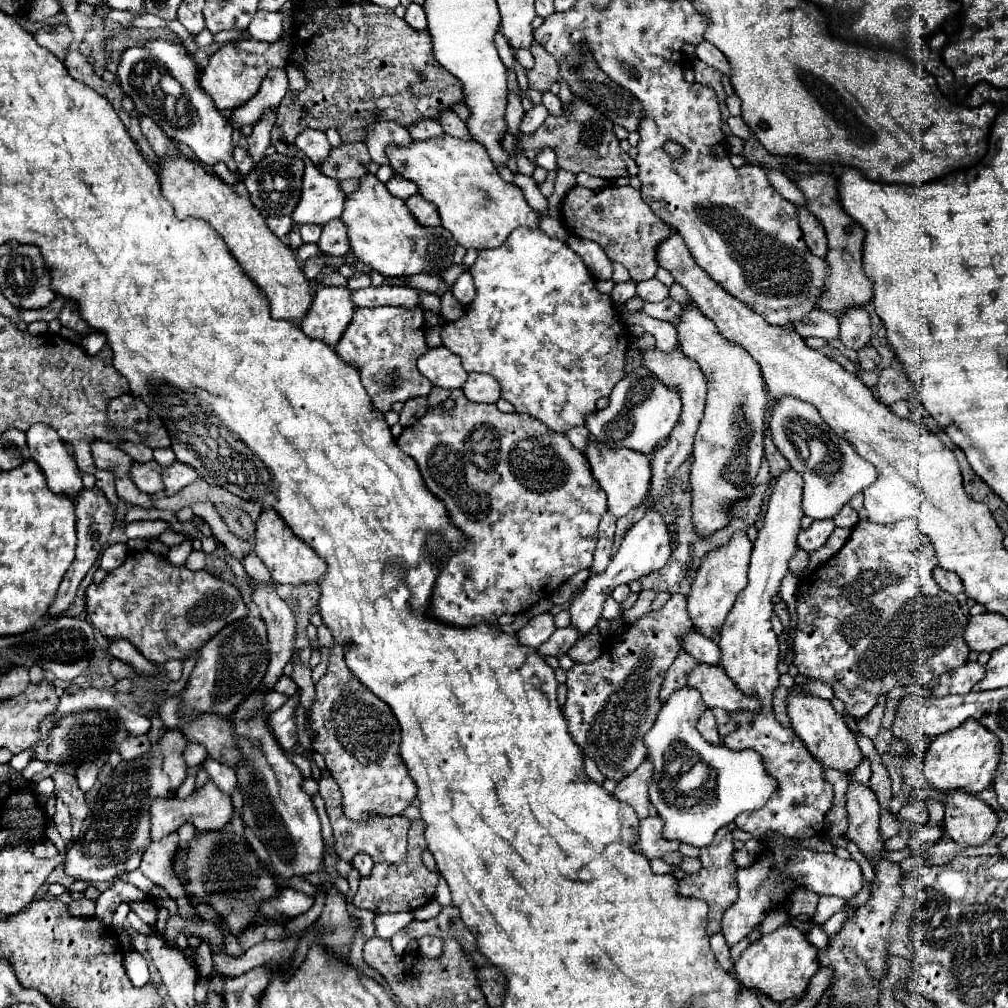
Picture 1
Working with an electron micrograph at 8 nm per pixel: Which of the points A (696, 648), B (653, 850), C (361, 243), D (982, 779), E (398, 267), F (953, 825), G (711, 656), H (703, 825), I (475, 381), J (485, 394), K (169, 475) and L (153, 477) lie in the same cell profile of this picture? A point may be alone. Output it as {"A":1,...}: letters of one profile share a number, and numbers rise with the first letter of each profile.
{"A":1,"B":2,"C":3,"D":4,"E":3,"F":5,"G":1,"H":6,"I":7,"J":7,"K":8,"L":9}

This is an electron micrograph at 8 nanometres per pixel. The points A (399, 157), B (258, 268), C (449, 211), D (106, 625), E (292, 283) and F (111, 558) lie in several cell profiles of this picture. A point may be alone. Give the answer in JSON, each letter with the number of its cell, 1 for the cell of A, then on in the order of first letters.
{"A":1,"B":2,"C":1,"D":3,"E":2,"F":4}

